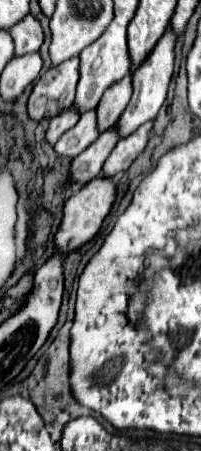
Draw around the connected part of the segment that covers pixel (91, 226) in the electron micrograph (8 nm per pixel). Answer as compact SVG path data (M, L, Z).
M105 176L93 178L79 192L75 192L65 202L65 208L63 208L63 222L61 222L61 228L59 228L57 236L55 236L57 248L75 250L75 248L83 246L85 242L89 242L99 232L105 216L111 212L115 196L117 196L117 186L111 182L111 178L105 178Z

